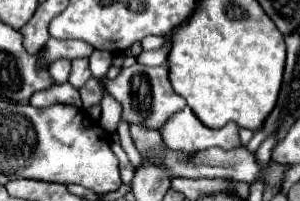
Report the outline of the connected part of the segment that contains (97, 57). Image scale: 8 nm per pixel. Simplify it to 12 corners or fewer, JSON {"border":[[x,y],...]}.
{"border":[[94,50],[89,68],[95,78],[105,76],[112,65],[112,54]]}

